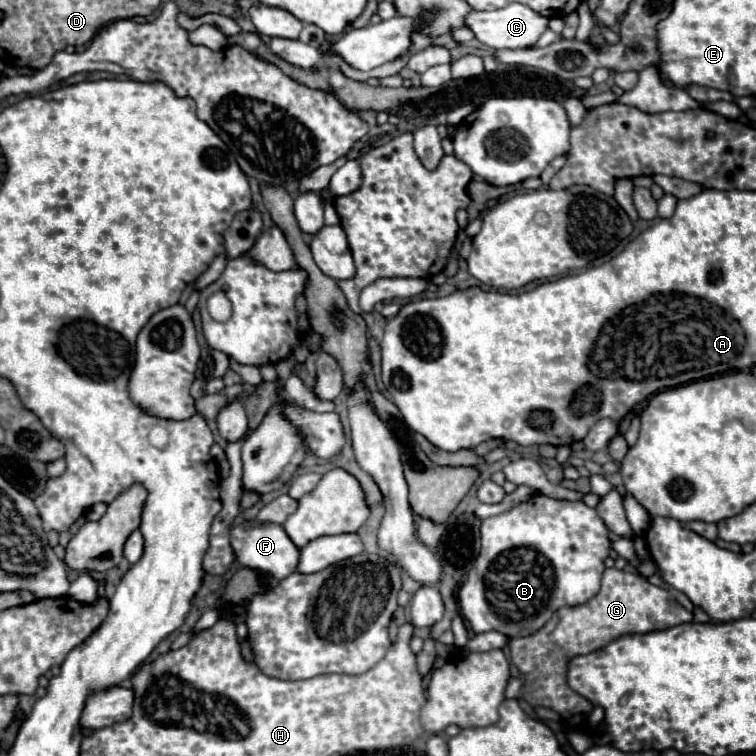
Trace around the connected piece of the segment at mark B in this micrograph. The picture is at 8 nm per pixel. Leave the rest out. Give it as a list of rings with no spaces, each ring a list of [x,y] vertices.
[[[533,494],[531,500],[481,522],[481,552],[457,590],[461,616],[475,634],[497,630],[507,638],[531,636],[539,632],[559,608],[581,606],[599,592],[605,570],[603,560],[609,556],[609,548],[609,532],[595,508],[589,508],[583,502]]]

